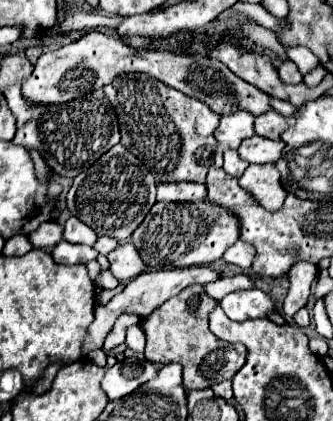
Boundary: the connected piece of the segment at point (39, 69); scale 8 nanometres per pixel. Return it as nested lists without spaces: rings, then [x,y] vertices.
[[[92,31],[80,37],[76,43],[44,53],[34,65],[32,75],[22,83],[22,97],[28,105],[68,103],[96,89],[102,89],[116,75],[132,73],[132,71],[148,73],[160,79],[162,83],[178,91],[184,91],[188,97],[204,101],[218,115],[232,113],[236,109],[244,109],[252,115],[260,115],[270,109],[270,103],[268,103],[270,97],[266,93],[256,89],[254,85],[248,85],[246,81],[240,81],[230,69],[226,69],[226,65],[222,65],[216,59],[210,59],[200,53],[186,55],[186,53],[172,53],[172,51],[132,49],[122,37],[108,37],[106,33],[100,33],[100,31]]]

